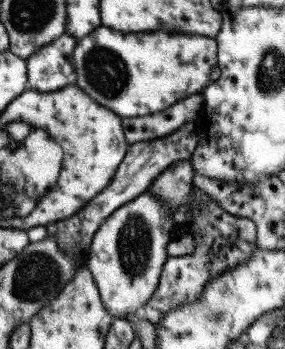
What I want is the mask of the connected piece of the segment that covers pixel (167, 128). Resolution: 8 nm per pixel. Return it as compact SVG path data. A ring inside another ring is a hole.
M196 93L158 113L136 118L122 118L120 122L124 126L124 138L128 144L134 144L140 140L156 140L166 136L187 123L190 117L193 118L202 110L202 104L203 96L201 93Z

